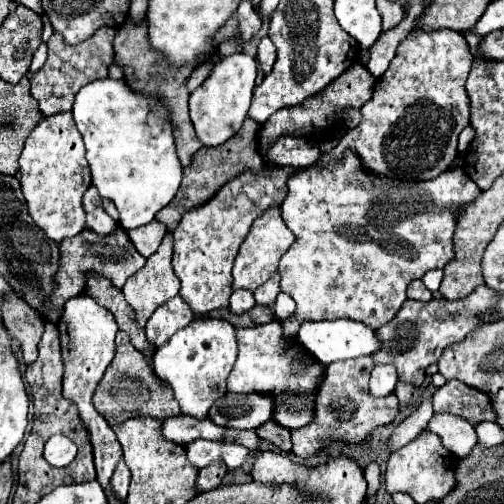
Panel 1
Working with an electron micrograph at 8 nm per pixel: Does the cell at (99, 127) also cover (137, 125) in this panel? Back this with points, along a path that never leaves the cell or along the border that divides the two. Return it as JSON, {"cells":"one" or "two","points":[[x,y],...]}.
{"cells":"one","points":[[118,129]]}

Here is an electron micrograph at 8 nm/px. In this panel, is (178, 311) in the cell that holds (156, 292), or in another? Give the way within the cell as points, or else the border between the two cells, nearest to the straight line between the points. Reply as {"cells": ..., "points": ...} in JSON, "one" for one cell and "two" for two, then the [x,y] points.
{"cells":"two","points":[[145,328],[148,319],[154,314],[154,311],[162,303],[170,301],[172,297],[179,294]]}

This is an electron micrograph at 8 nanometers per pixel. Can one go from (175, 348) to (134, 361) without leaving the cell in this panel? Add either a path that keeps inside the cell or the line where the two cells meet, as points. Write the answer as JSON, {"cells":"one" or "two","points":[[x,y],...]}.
{"cells":"two","points":[[152,360],[153,372],[162,381],[168,383],[174,397],[178,400],[181,414]]}

